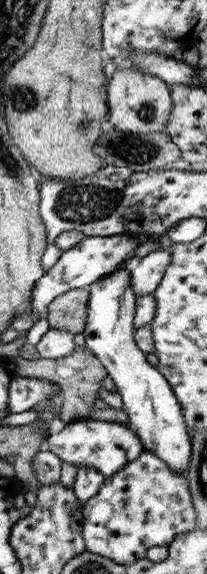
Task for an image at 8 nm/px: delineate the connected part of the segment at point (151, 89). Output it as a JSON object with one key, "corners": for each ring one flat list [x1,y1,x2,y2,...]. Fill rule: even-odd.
{"corners":[[117,69,109,79,109,104,112,115,109,122,118,131,162,132,166,131,169,116,172,115,172,96,163,79,145,71]]}

